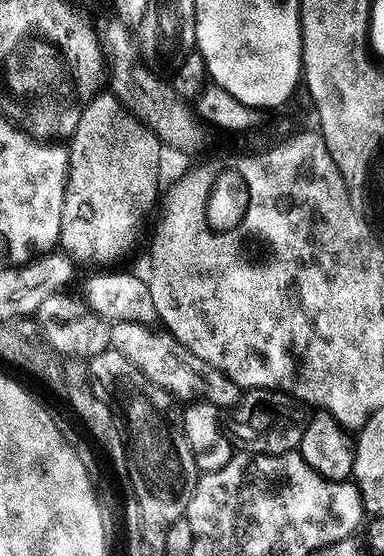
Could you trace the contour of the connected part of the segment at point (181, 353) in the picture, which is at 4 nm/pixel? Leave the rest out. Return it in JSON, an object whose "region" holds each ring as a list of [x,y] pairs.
{"region":[[[117,322],[110,332],[111,349],[123,353],[154,384],[159,384],[178,400],[188,396],[198,398],[208,393],[207,401],[220,408],[232,408],[238,402],[240,388],[230,378],[212,369],[206,361],[184,348],[168,332],[160,330],[160,333],[156,333],[152,329],[147,323]]]}

